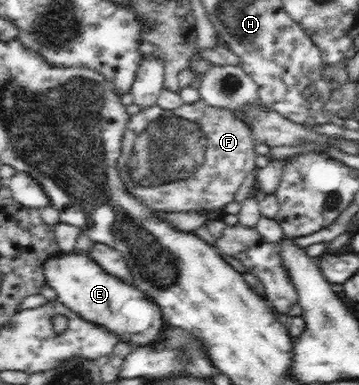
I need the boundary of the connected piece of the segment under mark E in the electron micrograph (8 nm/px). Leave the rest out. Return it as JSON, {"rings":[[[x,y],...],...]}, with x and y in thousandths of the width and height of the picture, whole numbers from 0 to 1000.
{"rings":[[[240,655],[164,657],[131,670],[114,694],[128,738],[153,753],[170,787],[220,823],[309,857],[326,870],[326,883],[359,886],[382,899],[457,886],[448,868],[457,831],[443,795],[382,745],[298,709],[253,662]]]}

